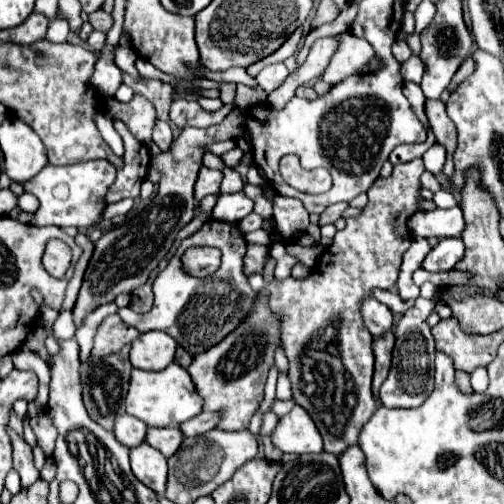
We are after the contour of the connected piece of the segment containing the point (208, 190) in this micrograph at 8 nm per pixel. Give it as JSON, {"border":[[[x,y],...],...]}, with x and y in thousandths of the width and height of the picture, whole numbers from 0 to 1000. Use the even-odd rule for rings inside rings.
{"border":[[[399,333],[395,353],[391,353],[391,365],[387,365],[387,397],[395,401],[411,385],[435,385],[438,357],[442,357],[442,341]]]}

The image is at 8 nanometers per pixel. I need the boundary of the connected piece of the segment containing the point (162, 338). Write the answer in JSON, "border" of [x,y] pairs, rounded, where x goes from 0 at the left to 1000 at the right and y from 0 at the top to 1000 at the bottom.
{"border":[[[315,655],[280,663],[260,683],[260,722],[280,734],[323,734],[347,710],[351,683],[339,667]]]}

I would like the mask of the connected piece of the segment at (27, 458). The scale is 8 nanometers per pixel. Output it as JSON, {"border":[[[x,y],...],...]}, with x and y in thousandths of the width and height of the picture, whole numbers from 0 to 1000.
{"border":[[[22,861],[22,881],[26,881],[26,929],[42,944],[42,964],[54,968],[69,952],[77,952],[77,933],[69,929],[62,885],[38,861]]]}

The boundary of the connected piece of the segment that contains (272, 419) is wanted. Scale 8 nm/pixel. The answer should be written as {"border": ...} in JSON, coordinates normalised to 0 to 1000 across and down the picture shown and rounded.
{"border":[[[530,817],[522,821],[522,833],[518,833],[518,849],[514,849],[514,865],[526,865],[526,861],[538,861],[546,841],[550,841],[550,825],[542,825],[542,817]]]}

